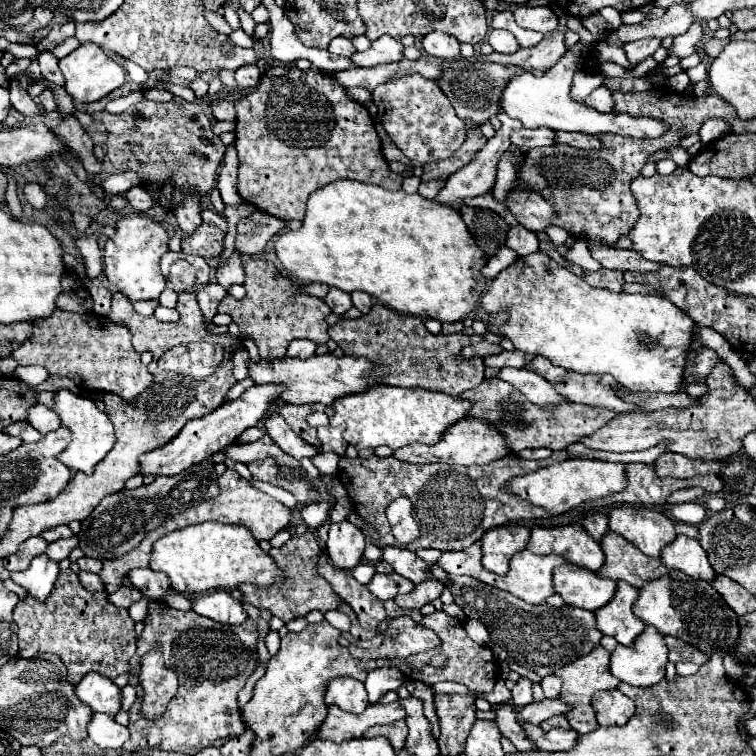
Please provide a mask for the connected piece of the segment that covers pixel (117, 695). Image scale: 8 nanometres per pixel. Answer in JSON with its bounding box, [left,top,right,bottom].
[75,673,121,717]

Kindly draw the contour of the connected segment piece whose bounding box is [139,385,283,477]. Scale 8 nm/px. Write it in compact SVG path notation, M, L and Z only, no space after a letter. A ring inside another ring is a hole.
M255 385L247 391L243 391L239 399L217 407L211 415L205 415L201 419L191 419L181 429L181 433L175 439L171 439L165 447L159 447L157 451L151 451L149 455L141 455L141 473L139 475L155 475L155 477L177 475L183 469L189 469L191 465L197 465L203 459L211 457L213 453L225 449L227 445L235 443L235 439L245 429L253 427L255 423L259 423L263 419L263 415L269 409L269 403L275 401L281 391L283 391L281 385Z

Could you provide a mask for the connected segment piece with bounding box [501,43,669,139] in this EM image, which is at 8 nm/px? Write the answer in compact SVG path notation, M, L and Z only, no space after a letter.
M577 43L549 71L545 71L543 77L535 77L527 73L525 79L517 79L515 83L509 83L503 91L503 101L501 101L503 111L509 117L519 119L523 127L527 129L549 127L553 131L573 131L573 133L585 133L585 135L617 133L623 137L633 137L633 139L661 137L665 129L669 129L665 121L657 121L653 117L633 117L629 113L601 113L587 107L585 101L571 99L573 73L583 67L585 59L587 59L587 47Z

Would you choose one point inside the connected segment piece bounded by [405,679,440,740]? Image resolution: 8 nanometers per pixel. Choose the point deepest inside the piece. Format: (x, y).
(423, 692)

